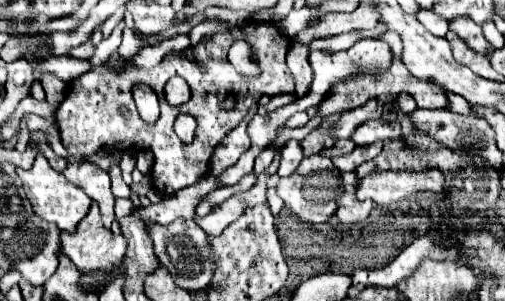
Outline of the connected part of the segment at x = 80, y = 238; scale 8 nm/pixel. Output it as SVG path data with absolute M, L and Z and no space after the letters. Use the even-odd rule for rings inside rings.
M92 202L90 212L78 224L76 232L62 232L62 252L80 272L104 270L118 266L126 252L126 238L114 236L102 226L98 204Z

